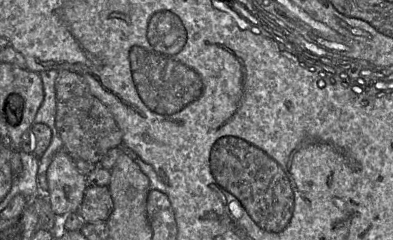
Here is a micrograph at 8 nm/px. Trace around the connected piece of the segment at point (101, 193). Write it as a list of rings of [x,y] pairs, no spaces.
[[[89,186],[78,210],[85,224],[107,222],[114,210],[114,202],[106,186]]]

